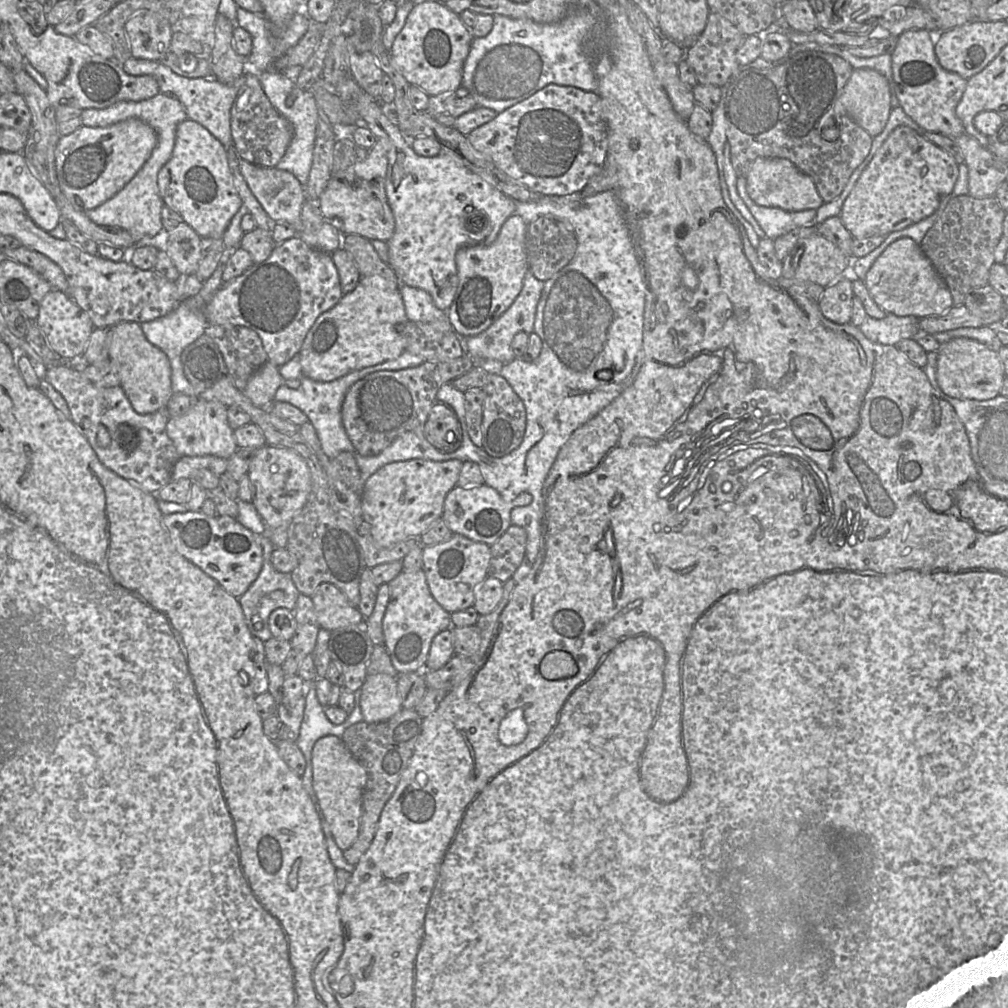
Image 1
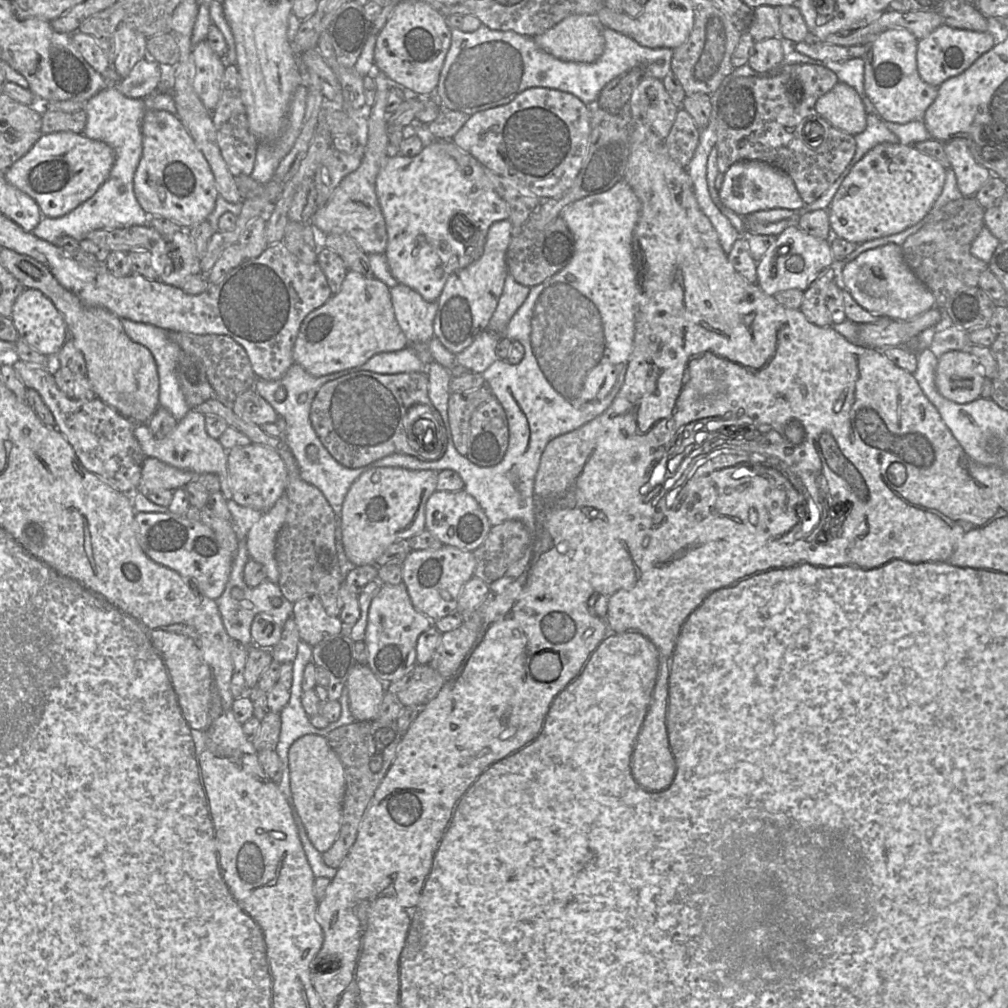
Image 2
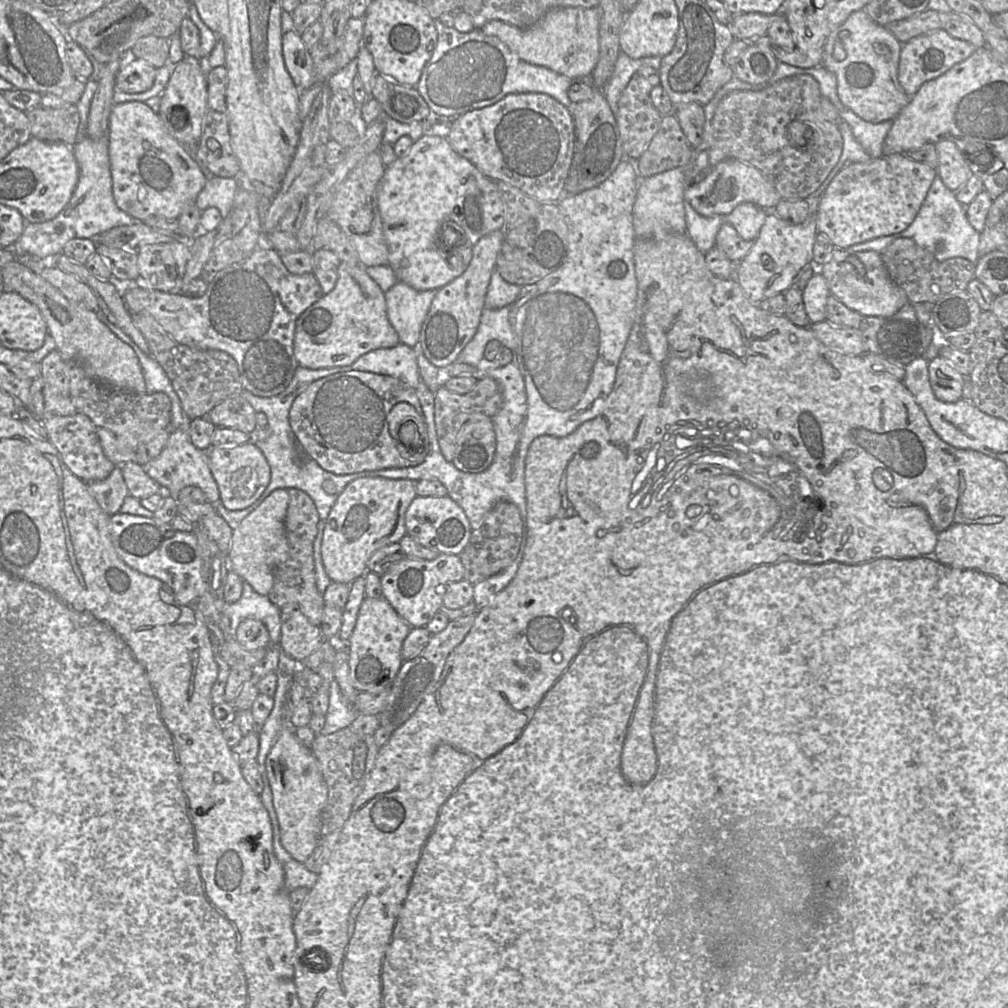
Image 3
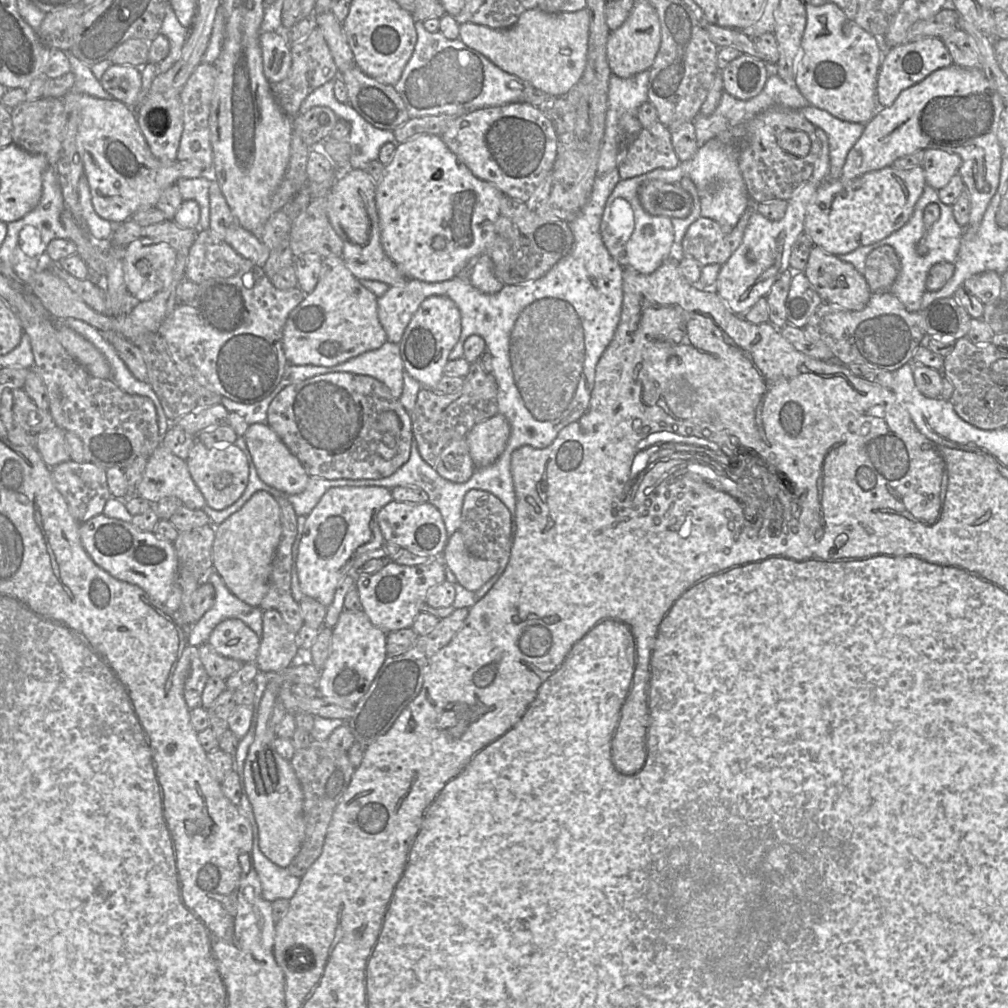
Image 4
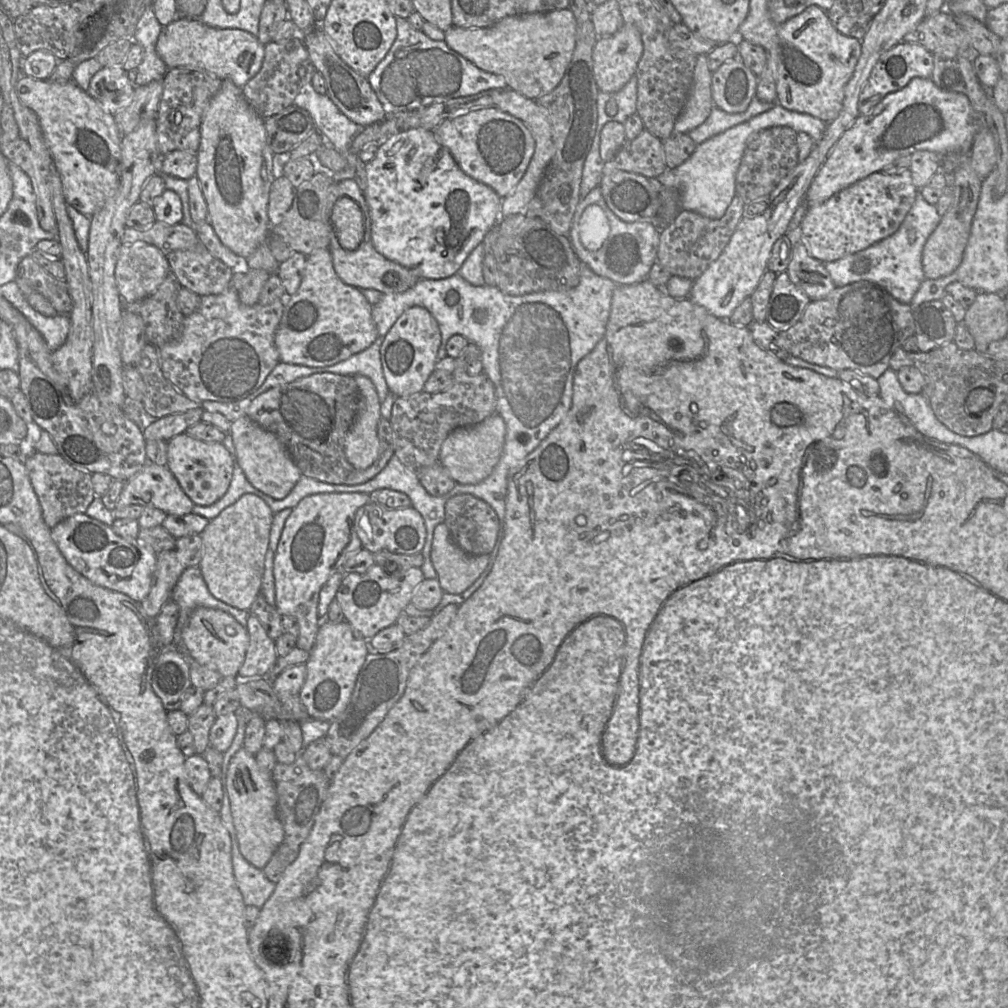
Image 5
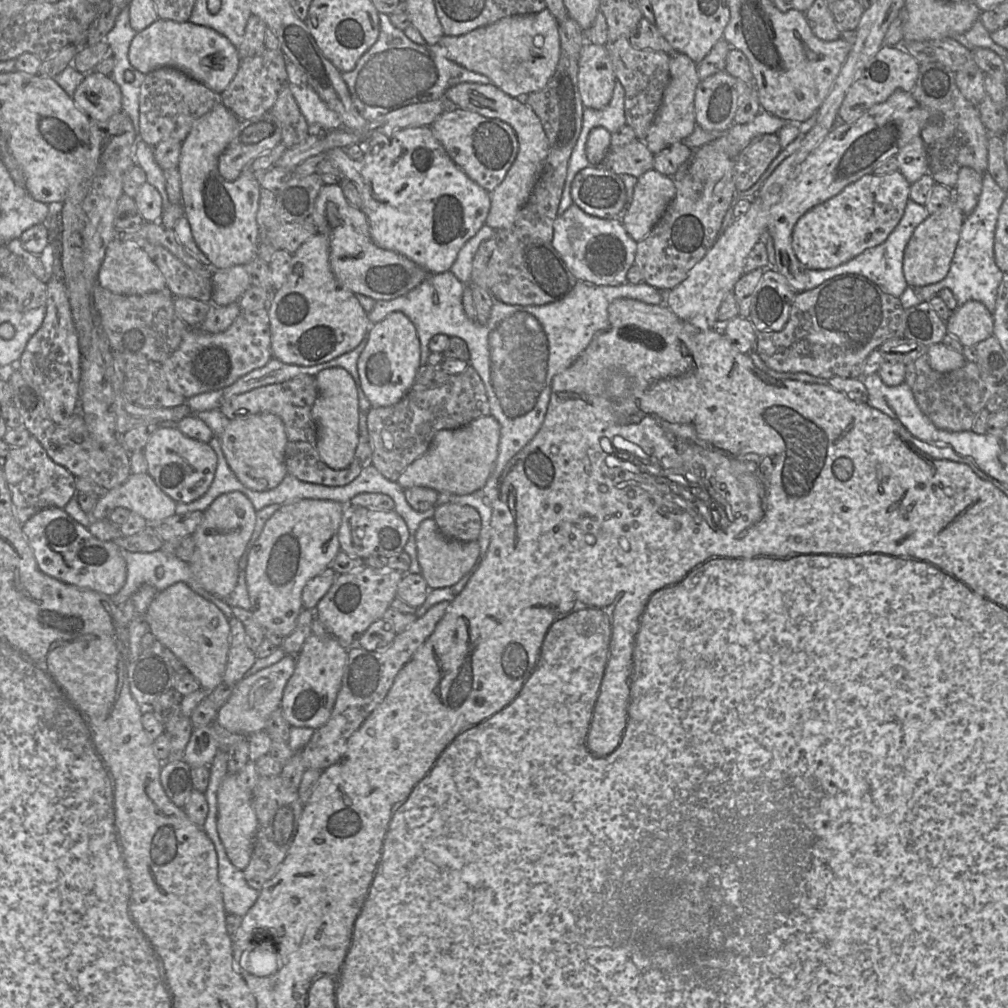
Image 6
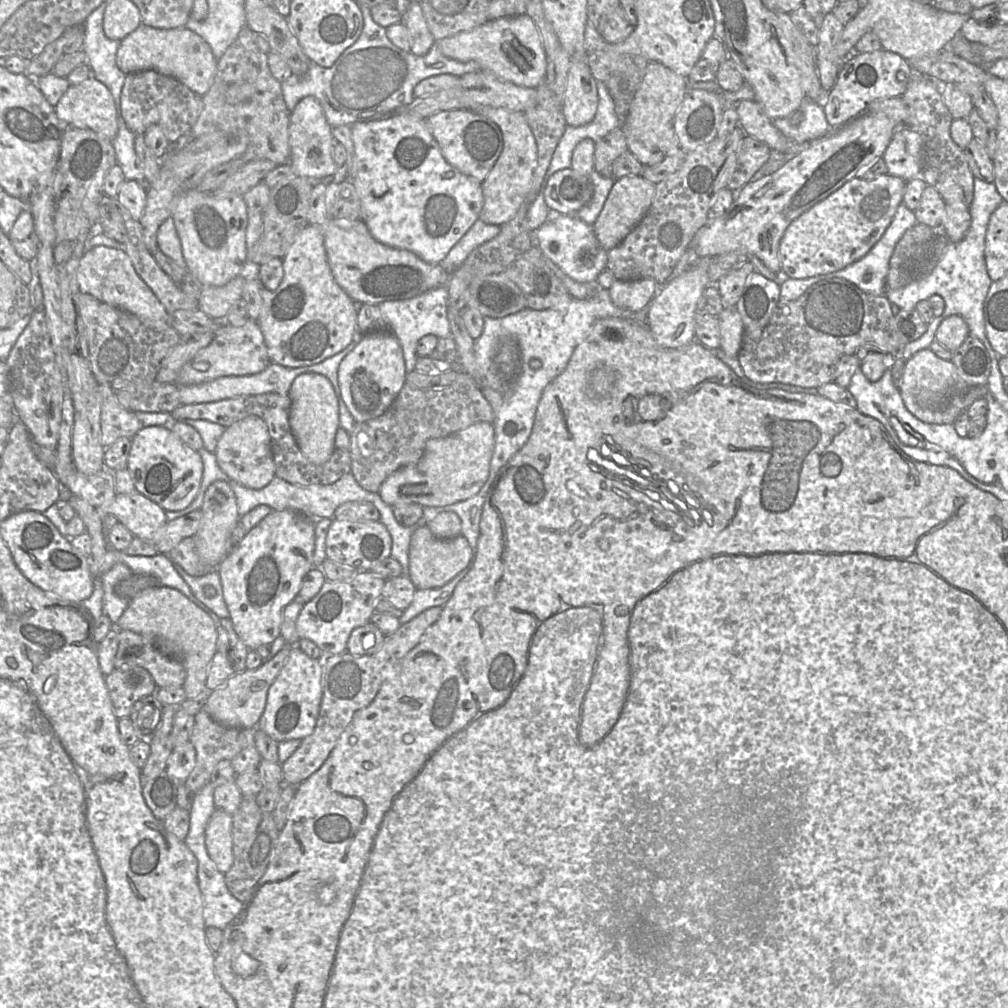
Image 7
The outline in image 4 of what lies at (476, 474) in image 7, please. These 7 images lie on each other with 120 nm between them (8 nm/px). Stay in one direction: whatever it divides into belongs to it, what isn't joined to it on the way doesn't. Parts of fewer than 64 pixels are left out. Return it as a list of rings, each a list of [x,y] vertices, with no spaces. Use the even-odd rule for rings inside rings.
[[[500,413],[477,423],[466,434],[476,469],[493,463],[503,452],[510,436],[510,424]]]

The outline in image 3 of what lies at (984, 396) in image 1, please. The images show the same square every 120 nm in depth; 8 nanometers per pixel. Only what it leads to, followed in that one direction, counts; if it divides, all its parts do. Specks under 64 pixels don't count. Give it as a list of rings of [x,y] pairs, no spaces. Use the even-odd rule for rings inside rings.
[[[938,356],[929,361],[929,380],[937,399],[956,402],[962,398],[965,376],[945,358]]]

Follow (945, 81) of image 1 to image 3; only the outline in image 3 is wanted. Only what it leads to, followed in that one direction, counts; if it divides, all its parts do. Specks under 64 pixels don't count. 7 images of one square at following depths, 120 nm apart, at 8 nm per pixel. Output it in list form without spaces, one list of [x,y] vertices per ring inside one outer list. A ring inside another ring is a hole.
[[[864,10],[853,12],[844,23],[842,23],[831,32],[823,45],[821,65],[830,72],[834,73],[837,78],[837,94],[842,108],[847,108],[863,120],[872,123],[893,120],[901,112],[901,110],[909,103],[911,99],[911,97],[904,92],[898,81],[898,66],[902,45],[903,44],[893,34],[891,34],[886,27],[880,26],[879,24],[875,23],[864,12]]]

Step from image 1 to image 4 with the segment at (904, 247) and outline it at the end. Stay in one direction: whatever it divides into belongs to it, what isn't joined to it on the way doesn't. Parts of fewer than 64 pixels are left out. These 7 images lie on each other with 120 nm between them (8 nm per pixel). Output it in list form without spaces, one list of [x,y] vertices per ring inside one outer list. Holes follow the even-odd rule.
[[[817,246],[812,248],[803,273],[823,303],[828,303],[846,310],[862,310],[867,305],[873,293],[863,274],[851,263],[842,261],[839,256],[827,253]]]

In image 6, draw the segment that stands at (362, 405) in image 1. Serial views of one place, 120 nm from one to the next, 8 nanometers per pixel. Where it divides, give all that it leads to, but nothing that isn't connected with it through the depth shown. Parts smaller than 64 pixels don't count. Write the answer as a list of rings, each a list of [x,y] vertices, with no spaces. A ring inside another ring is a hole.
[[[300,376],[281,384],[270,385],[234,396],[225,400],[218,409],[230,421],[247,418],[251,415],[270,413],[279,417],[284,424],[287,436],[285,465],[287,474],[301,481],[330,487],[345,486],[356,479],[362,469],[371,466],[372,454],[367,429],[366,413],[360,414],[359,443],[352,463],[345,469],[334,470],[328,467],[317,451],[317,430],[312,419],[312,407],[318,397],[314,376]]]

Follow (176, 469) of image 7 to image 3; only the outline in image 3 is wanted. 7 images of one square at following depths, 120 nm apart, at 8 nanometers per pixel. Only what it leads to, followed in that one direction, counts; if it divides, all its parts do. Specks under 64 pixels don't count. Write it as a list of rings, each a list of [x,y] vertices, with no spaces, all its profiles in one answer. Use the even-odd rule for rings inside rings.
[[[253,443],[235,447],[210,447],[209,466],[215,479],[220,502],[228,510],[246,508],[257,501],[271,481],[271,468],[263,452]]]

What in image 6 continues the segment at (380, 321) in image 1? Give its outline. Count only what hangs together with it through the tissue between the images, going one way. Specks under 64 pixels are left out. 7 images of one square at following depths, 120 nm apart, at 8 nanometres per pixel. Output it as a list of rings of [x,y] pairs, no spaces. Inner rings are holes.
[[[323,234],[307,239],[293,254],[291,272],[285,285],[269,298],[269,316],[273,359],[301,367],[329,362],[355,349],[369,332],[369,317],[354,293],[344,288],[334,276],[329,261],[329,249]]]

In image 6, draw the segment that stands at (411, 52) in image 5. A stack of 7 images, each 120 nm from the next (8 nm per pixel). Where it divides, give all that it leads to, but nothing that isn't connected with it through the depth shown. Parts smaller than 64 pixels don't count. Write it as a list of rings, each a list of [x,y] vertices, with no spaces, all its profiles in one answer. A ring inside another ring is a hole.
[[[379,12],[379,26],[377,41],[351,71],[342,73],[354,107],[368,122],[403,106],[443,99],[445,92],[459,83],[490,84],[485,75],[451,60],[446,47],[440,43],[420,45],[410,40],[391,23],[389,15]]]

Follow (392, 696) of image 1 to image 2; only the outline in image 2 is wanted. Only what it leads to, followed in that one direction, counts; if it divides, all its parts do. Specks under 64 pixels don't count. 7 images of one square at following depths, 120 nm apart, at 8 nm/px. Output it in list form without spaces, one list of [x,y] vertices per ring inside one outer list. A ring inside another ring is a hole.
[[[357,662],[348,676],[346,688],[355,720],[376,721],[387,684],[378,679],[367,665]]]

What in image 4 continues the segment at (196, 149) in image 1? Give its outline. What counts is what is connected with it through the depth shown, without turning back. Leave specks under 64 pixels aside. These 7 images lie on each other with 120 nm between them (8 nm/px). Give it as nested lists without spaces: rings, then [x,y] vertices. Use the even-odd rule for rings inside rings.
[[[73,90],[61,99],[69,117],[79,116],[78,148],[93,207],[103,219],[126,222],[140,209],[155,207],[162,192],[180,179],[180,161],[161,162],[151,152],[132,107]]]

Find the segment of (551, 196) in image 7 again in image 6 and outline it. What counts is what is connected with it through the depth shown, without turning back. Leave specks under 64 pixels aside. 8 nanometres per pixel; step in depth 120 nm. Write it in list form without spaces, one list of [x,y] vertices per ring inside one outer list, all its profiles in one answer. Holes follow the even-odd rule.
[[[590,165],[579,171],[570,188],[573,204],[585,213],[604,219],[621,220],[625,212],[638,178],[628,174],[618,174],[601,166]]]

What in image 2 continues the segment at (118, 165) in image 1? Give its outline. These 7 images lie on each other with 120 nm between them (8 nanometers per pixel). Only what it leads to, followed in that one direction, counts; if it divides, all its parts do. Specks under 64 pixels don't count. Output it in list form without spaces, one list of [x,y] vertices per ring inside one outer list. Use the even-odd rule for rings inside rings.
[[[58,132],[42,135],[22,158],[4,171],[9,184],[32,197],[43,217],[61,217],[90,199],[108,179],[115,162],[115,153],[106,143],[87,138],[83,133]]]

